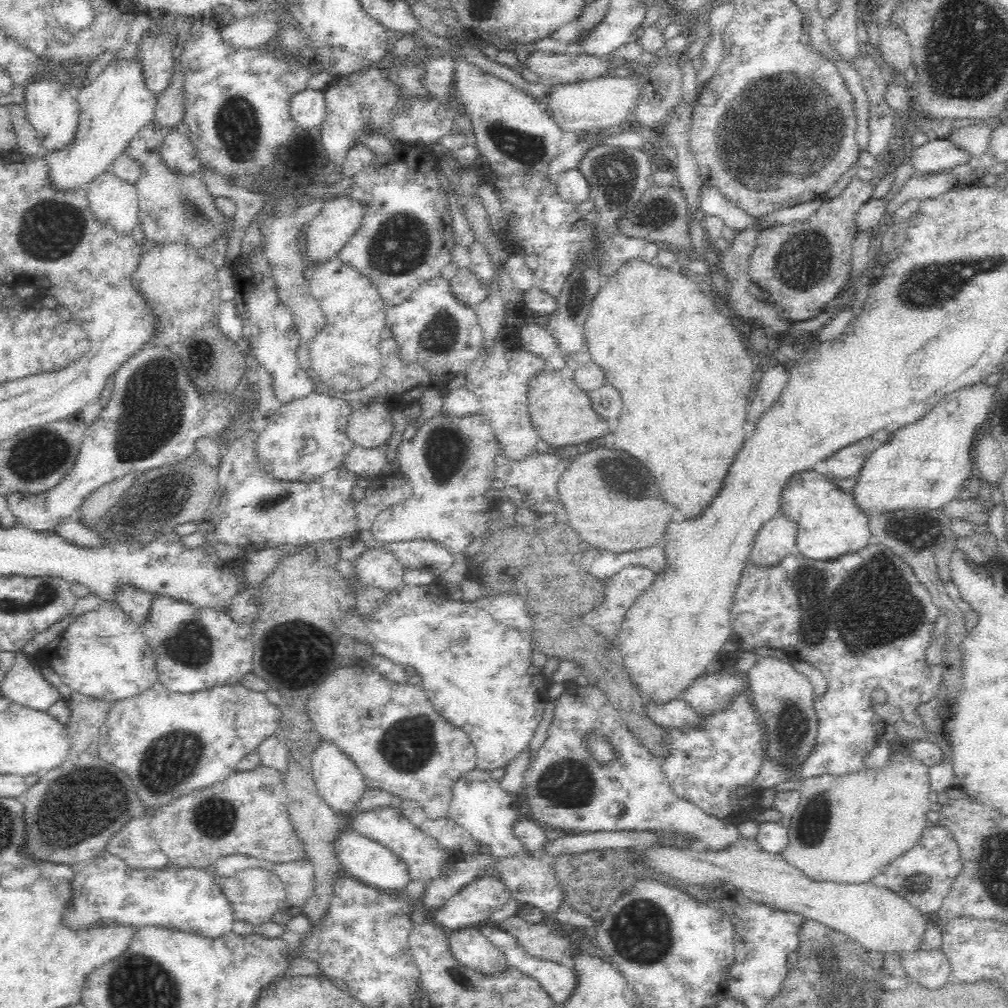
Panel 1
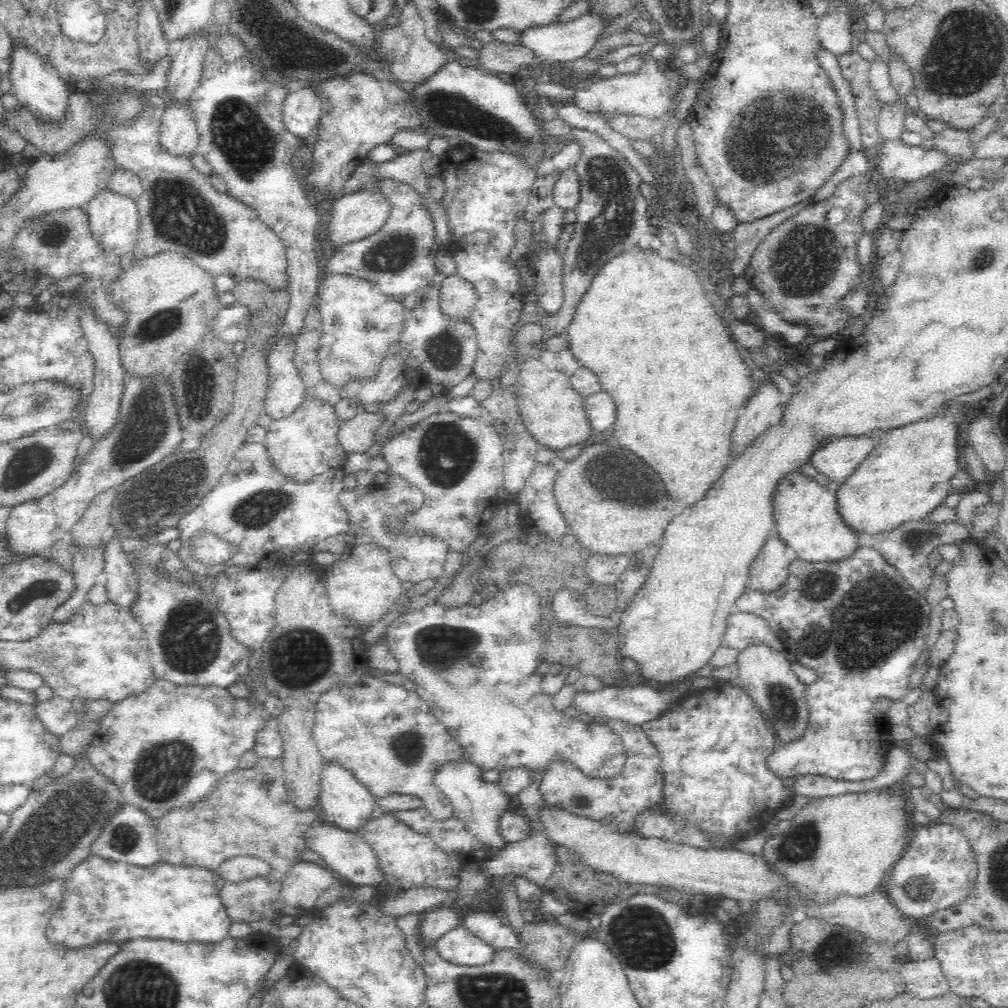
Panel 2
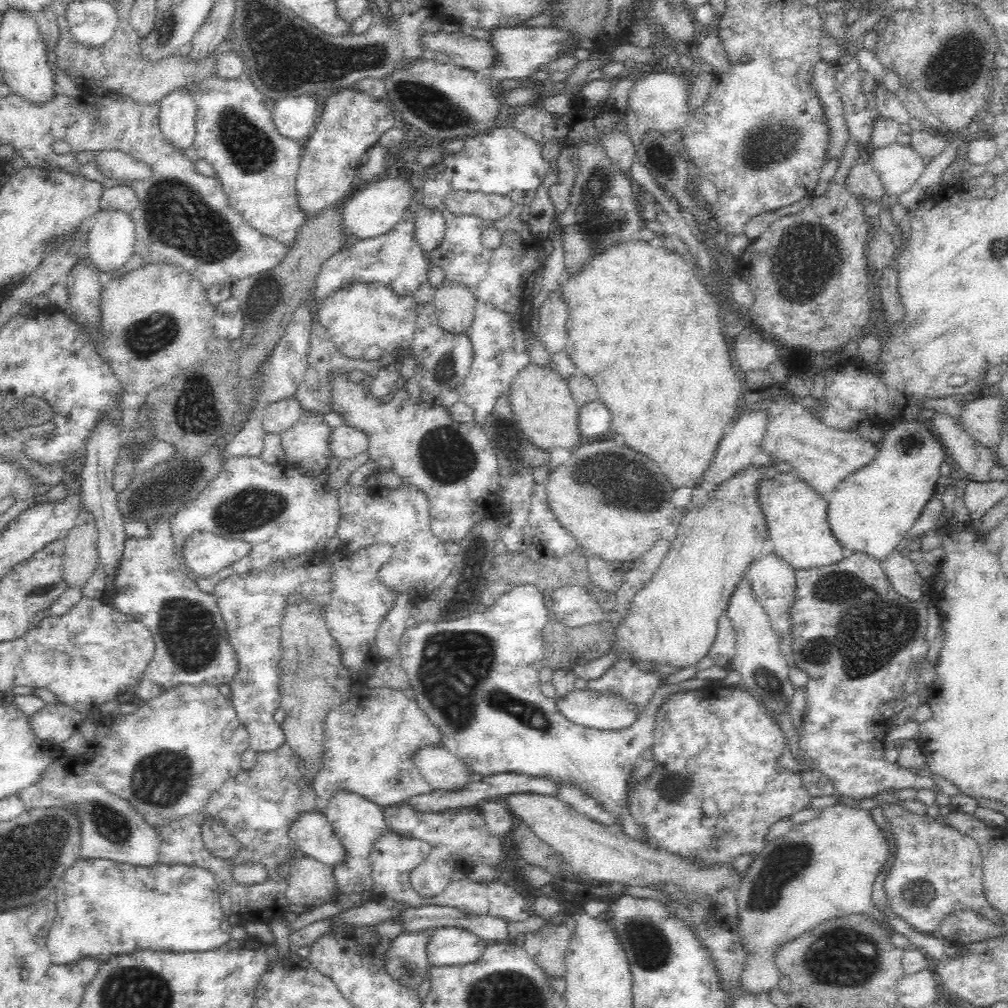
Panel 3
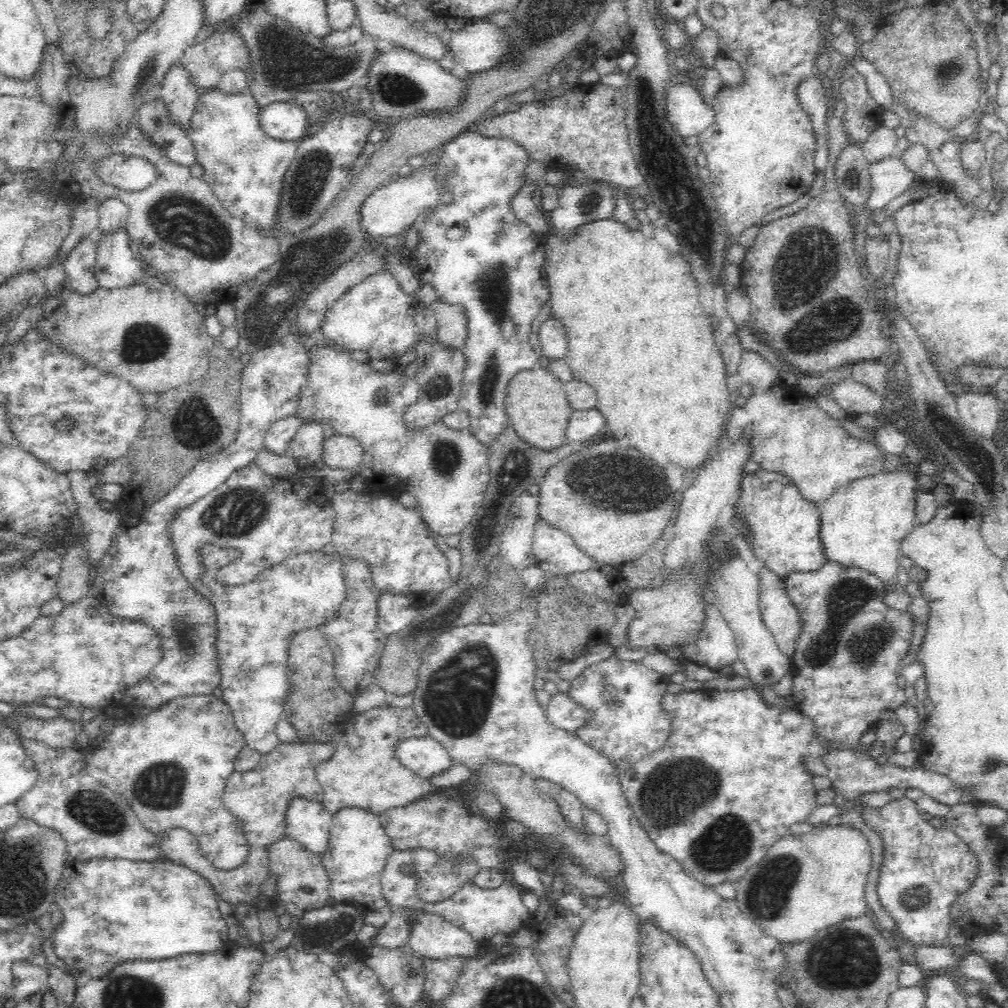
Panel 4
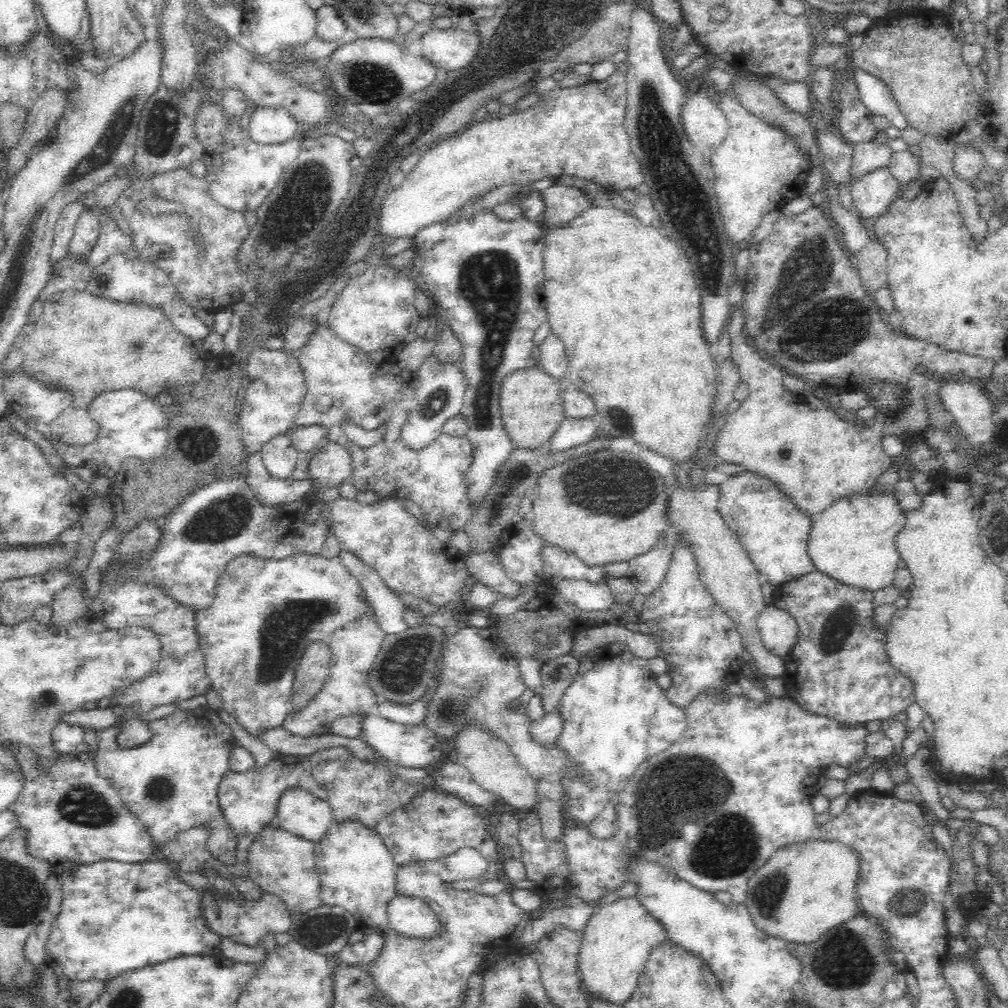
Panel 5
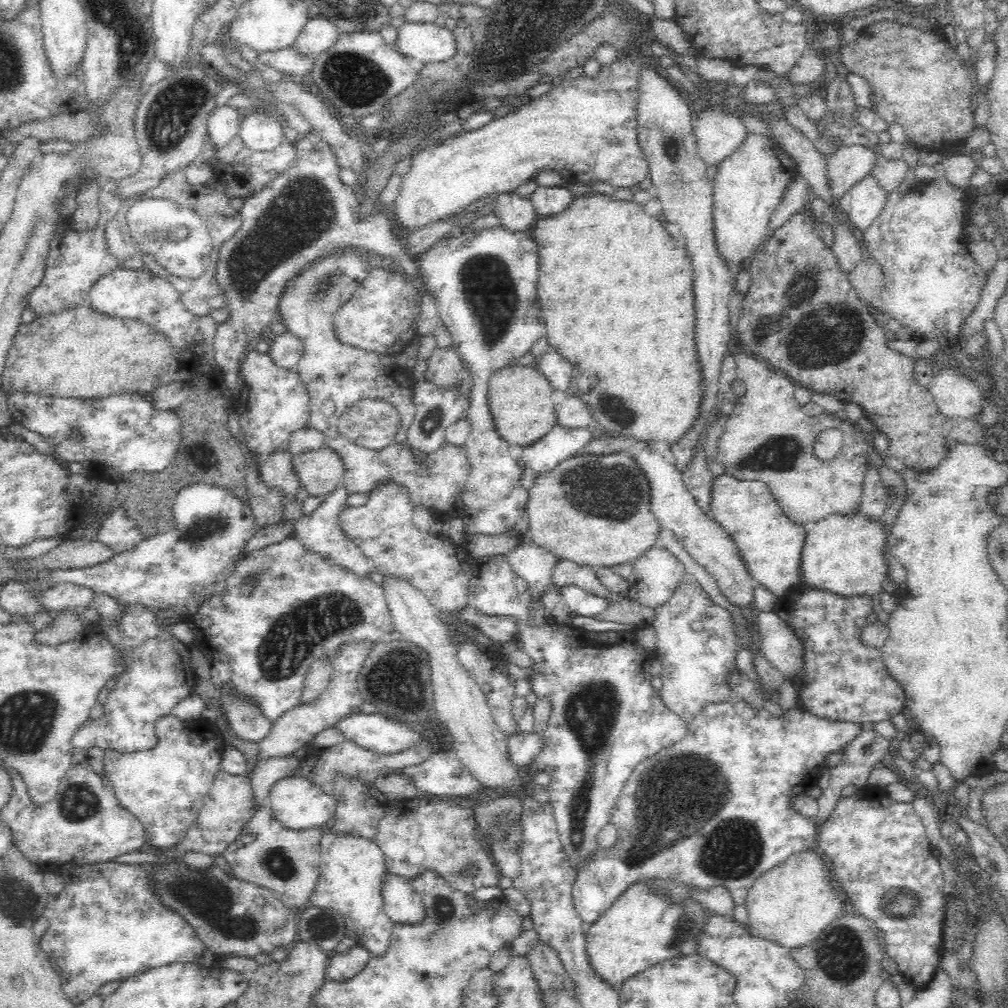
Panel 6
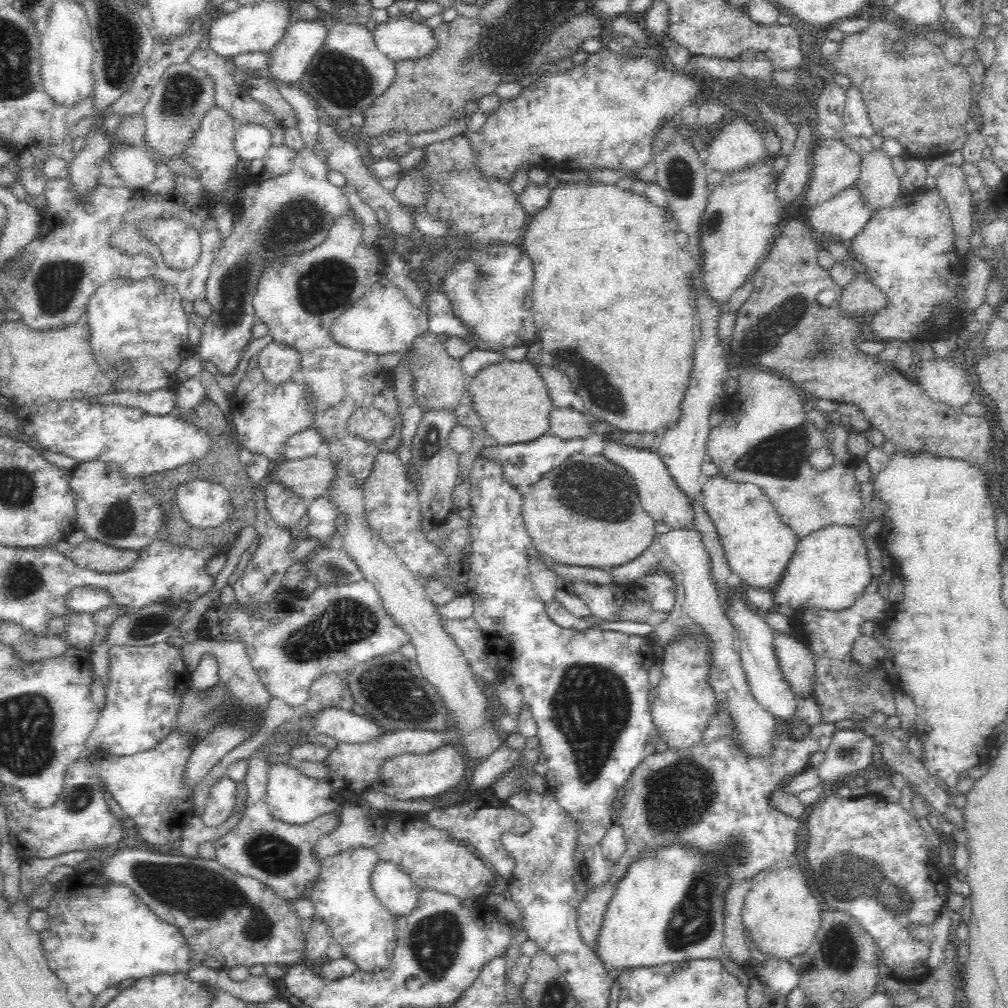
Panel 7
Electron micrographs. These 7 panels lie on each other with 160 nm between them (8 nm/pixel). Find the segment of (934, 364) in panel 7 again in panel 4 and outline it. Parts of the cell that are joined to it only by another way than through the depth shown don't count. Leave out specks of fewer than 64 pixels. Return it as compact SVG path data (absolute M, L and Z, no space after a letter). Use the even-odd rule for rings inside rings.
M975 390L957 395L957 409L968 430L992 439L1001 420L1000 402L992 393L979 394Z

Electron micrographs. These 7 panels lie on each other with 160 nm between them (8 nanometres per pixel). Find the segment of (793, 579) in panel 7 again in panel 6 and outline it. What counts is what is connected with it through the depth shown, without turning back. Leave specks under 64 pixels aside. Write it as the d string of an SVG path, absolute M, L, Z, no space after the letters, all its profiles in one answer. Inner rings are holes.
M860 510L837 511L828 514L821 520L809 524L807 536L802 553L802 583L811 583L812 586L823 587L824 590L834 590L838 595L863 595L868 596L873 602L872 612L877 619L888 622L890 614L881 608L880 595L889 588L886 578L889 578L890 564L886 558L888 534L886 534L886 520L880 517L870 518Z

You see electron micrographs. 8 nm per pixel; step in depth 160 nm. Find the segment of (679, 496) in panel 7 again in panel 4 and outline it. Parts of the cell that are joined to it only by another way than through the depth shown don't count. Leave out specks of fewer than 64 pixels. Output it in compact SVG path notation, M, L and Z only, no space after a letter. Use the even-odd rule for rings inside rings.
M734 557L719 570L719 573L712 575L711 578L714 578L711 584L713 584L716 592L713 606L726 619L733 632L737 659L744 664L744 668L748 672L747 684L758 690L773 690L773 686L782 680L792 665L788 664L788 659L780 650L774 635L761 618L757 574L752 573L740 557Z

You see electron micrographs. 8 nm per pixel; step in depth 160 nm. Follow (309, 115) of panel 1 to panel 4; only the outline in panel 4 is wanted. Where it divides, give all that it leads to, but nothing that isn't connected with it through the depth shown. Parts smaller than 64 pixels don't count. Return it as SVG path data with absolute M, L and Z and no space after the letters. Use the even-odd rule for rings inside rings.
M293 100L264 104L259 116L264 131L280 140L299 141L308 134L309 114Z

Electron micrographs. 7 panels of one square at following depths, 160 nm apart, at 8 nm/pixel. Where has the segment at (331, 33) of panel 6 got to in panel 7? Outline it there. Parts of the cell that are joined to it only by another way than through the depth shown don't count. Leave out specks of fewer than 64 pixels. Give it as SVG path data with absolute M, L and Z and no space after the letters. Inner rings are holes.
M298 20L284 37L284 42L270 52L272 66L267 75L273 82L298 83L314 56L325 46L331 23Z

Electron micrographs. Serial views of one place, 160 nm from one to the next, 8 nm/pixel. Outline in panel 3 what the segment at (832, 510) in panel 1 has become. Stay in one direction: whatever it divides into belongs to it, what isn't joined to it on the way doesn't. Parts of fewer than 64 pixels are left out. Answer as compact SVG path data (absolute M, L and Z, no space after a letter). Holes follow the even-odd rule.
M795 472L776 473L774 477L764 480L760 486L760 505L768 520L770 540L774 542L774 551L789 562L795 569L812 568L812 566L828 566L840 562L847 556L847 548L832 531L832 523L828 518L829 495L822 495L812 487L811 483L796 476Z

